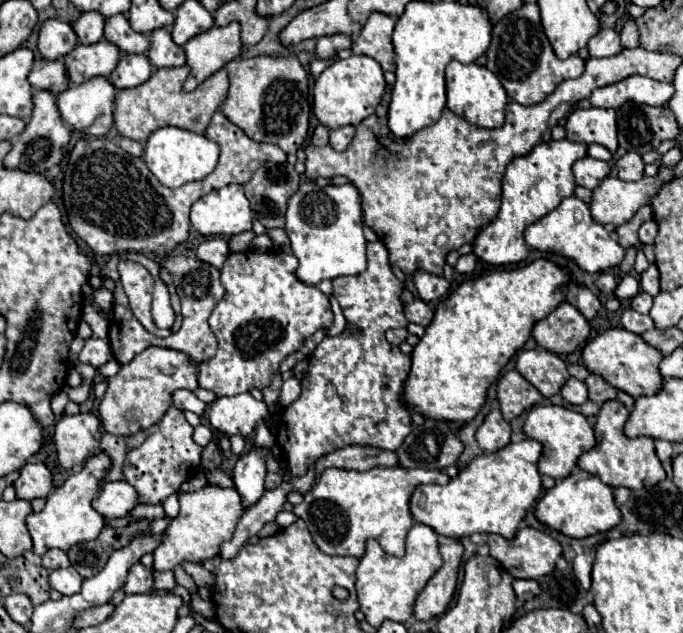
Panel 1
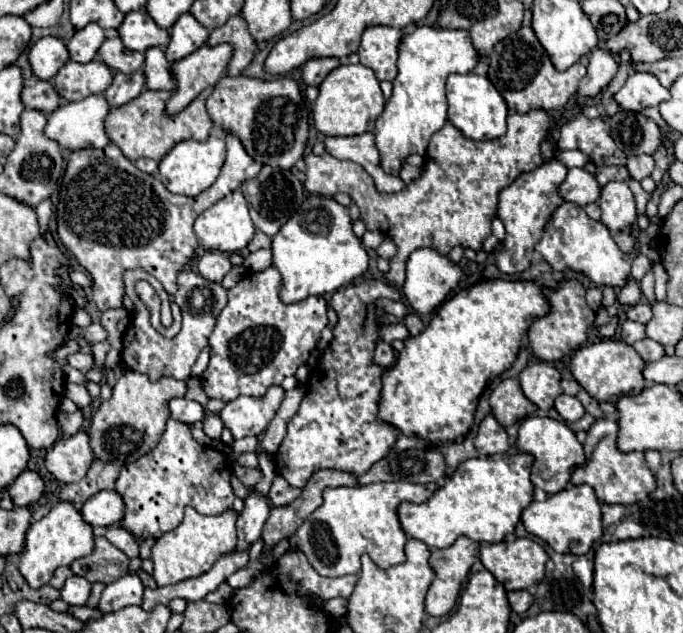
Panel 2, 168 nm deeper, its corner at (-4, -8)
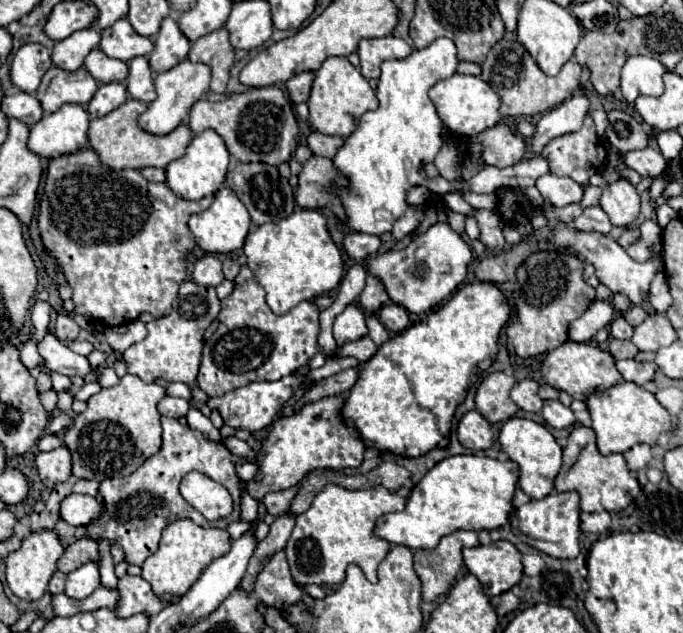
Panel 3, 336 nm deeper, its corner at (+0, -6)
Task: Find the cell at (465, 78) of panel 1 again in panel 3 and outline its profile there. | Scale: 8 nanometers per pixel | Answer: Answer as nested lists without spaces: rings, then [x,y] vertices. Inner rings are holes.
[[[454,74],[450,78],[438,80],[430,90],[430,98],[436,104],[438,116],[444,122],[444,126],[458,136],[478,136],[480,132],[496,126],[502,120],[498,112],[500,96],[492,92],[492,88],[478,76]]]

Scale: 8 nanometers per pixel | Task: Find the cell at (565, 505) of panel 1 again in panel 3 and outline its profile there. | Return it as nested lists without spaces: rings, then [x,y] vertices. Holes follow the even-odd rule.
[[[552,490],[542,500],[530,500],[514,512],[510,524],[520,540],[552,558],[576,558],[580,554],[580,496],[576,492]]]

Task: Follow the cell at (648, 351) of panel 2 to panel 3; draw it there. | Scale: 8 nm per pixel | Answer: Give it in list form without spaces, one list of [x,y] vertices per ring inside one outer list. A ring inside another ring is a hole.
[[[610,340],[608,352],[616,360],[622,360],[622,358],[634,358],[638,354],[638,348],[630,340]]]

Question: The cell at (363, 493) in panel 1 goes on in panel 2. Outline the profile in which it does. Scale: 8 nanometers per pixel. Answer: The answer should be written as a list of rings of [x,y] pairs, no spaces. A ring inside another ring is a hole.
[[[378,482],[368,486],[340,486],[324,490],[324,502],[290,538],[292,548],[304,552],[310,566],[328,578],[358,574],[360,556],[368,554],[380,570],[404,562],[406,534],[398,522],[396,508],[400,502],[426,502],[432,494],[422,484],[412,482]]]

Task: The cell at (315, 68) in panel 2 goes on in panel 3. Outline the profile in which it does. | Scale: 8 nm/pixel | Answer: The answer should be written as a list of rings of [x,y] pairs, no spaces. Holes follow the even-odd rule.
[[[300,72],[300,74],[292,76],[292,78],[286,82],[290,100],[292,100],[294,104],[306,102],[308,96],[310,96],[310,90],[312,90],[312,82],[314,82],[314,72]]]

